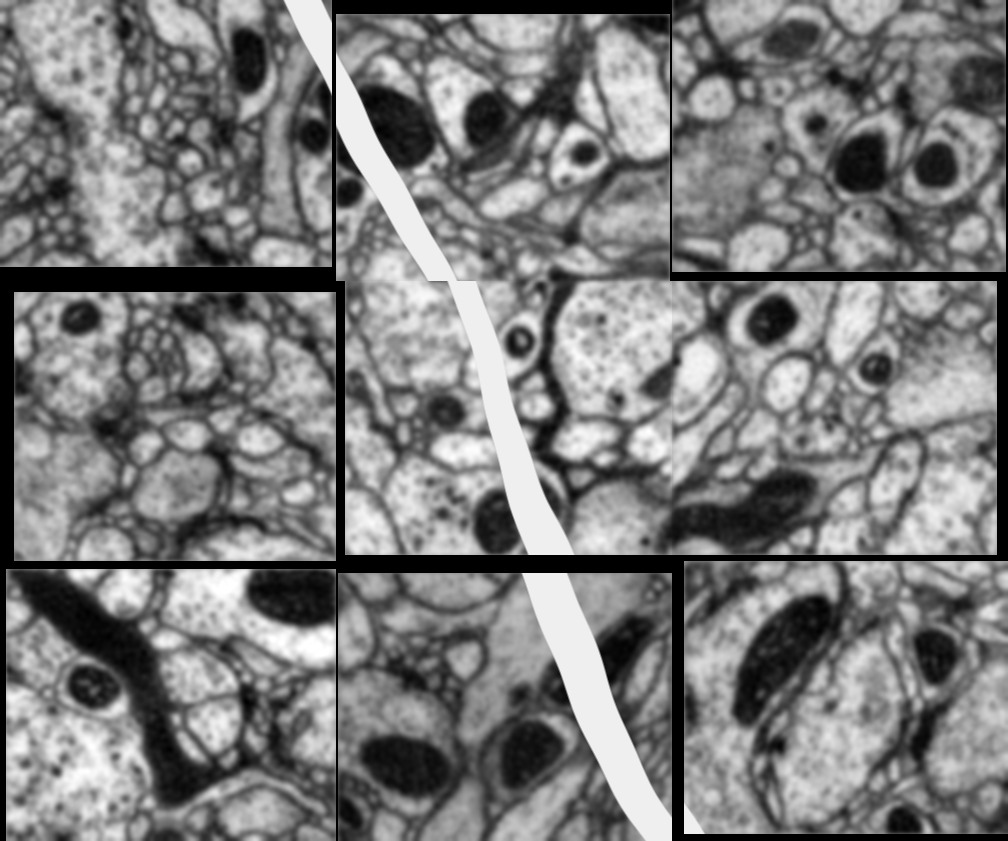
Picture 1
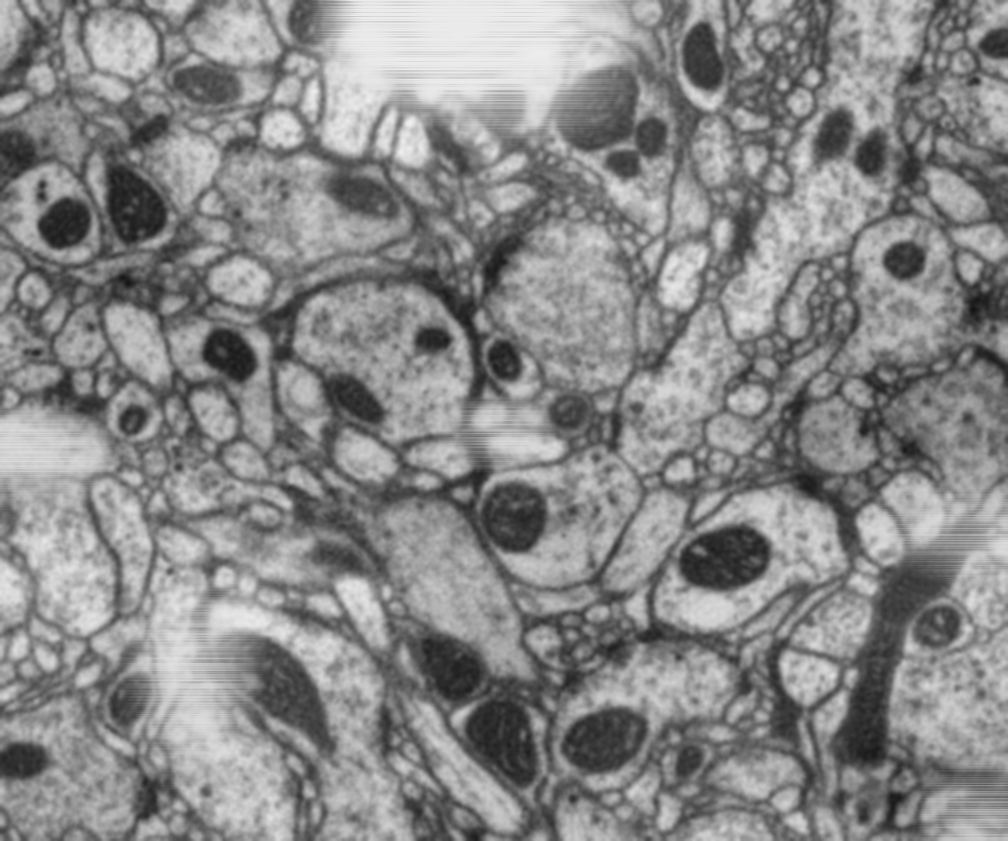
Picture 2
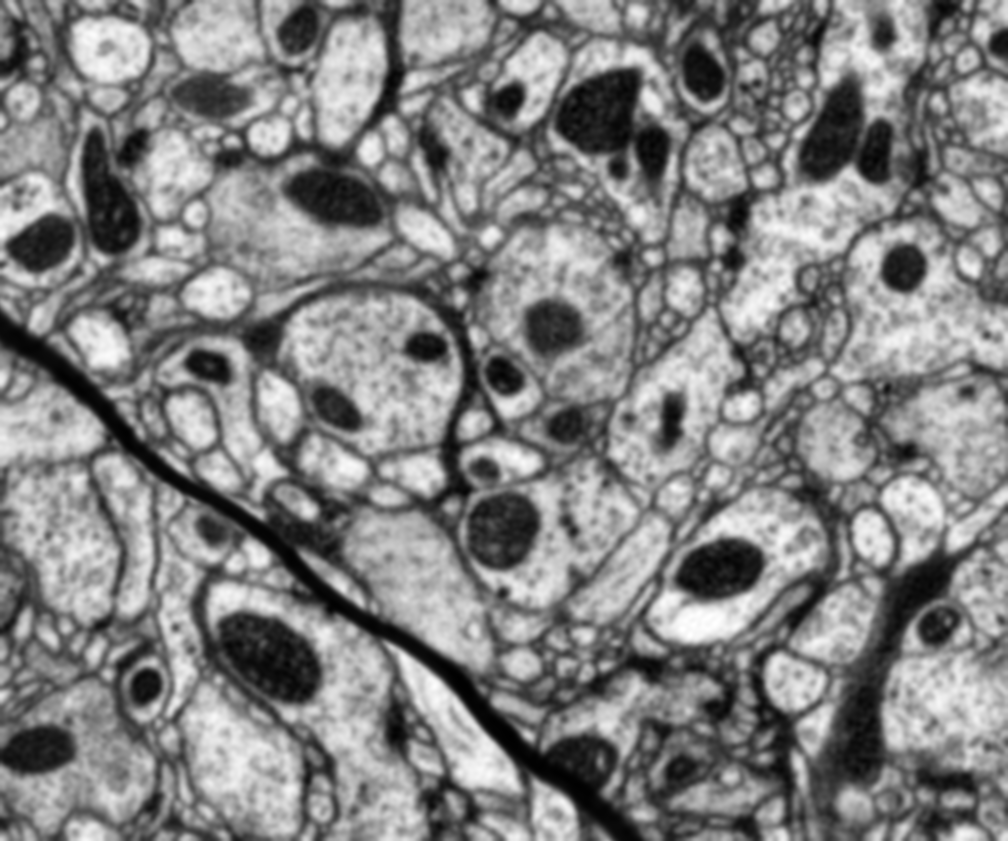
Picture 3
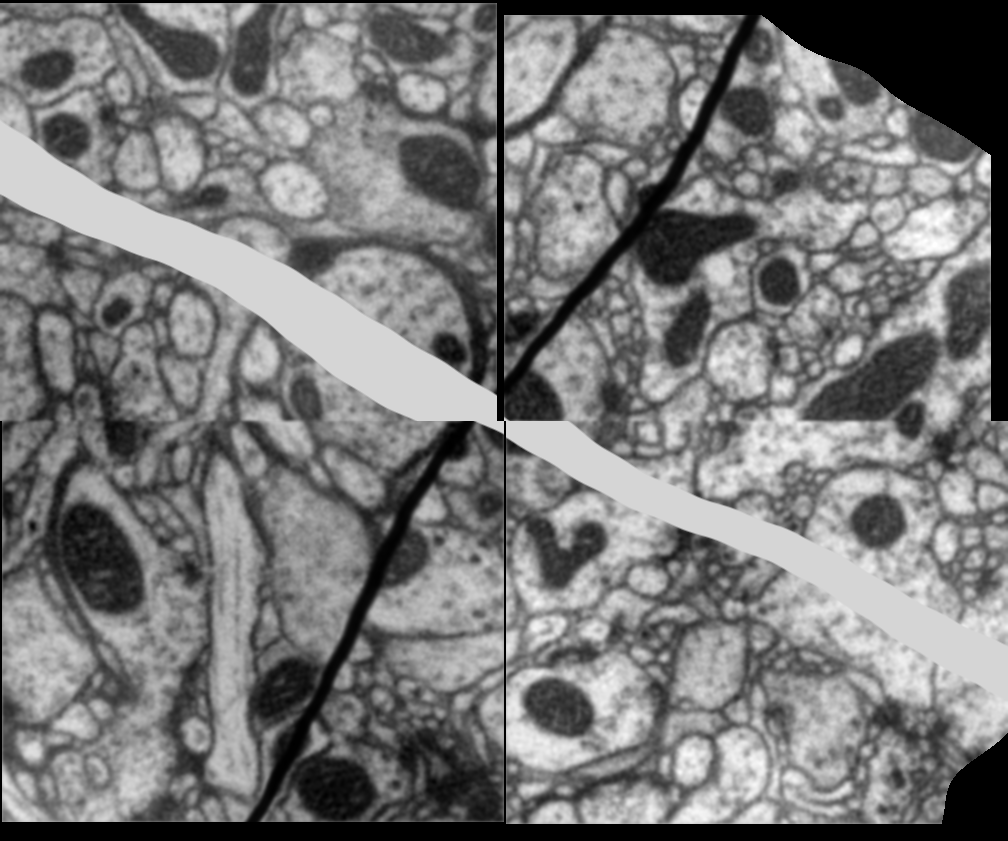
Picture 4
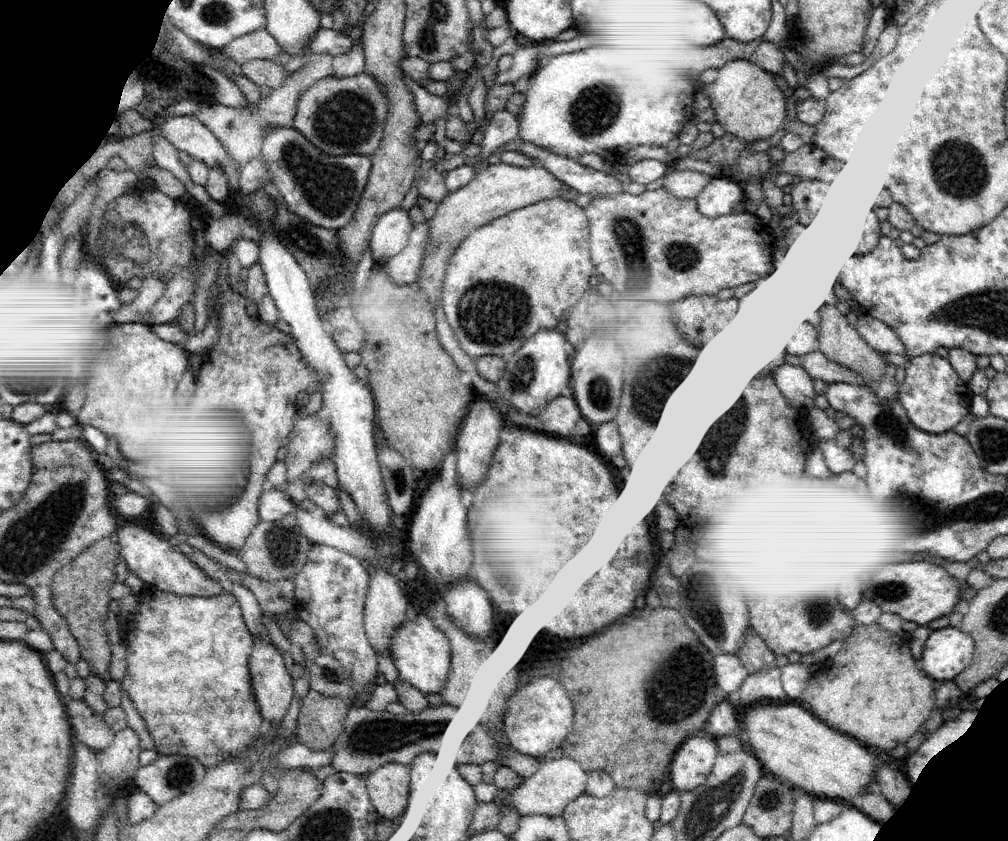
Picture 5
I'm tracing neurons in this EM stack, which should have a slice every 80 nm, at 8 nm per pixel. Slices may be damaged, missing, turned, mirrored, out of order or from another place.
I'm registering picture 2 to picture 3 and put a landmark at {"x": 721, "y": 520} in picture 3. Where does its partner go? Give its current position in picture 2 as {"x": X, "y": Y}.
{"x": 730, "y": 510}

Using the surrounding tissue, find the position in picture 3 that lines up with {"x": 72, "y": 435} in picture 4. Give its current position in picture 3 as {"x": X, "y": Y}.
{"x": 173, "y": 564}

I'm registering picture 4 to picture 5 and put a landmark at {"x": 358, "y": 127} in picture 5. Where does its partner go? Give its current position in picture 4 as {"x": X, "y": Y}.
{"x": 339, "y": 776}

